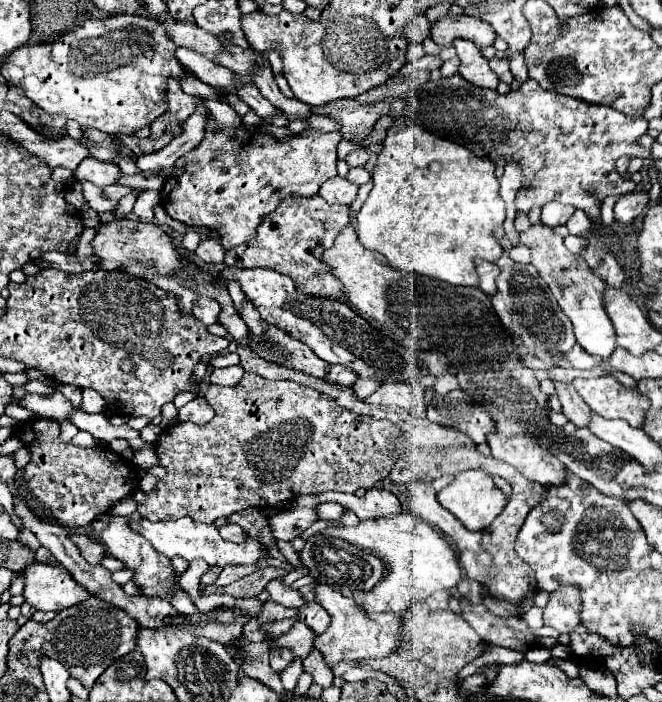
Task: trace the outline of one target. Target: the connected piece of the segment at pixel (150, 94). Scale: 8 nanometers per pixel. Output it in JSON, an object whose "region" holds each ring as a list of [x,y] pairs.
{"region":[[[109,16],[109,18],[103,18],[103,20],[87,20],[83,22],[77,30],[73,32],[67,32],[63,38],[51,42],[51,44],[35,44],[35,46],[21,46],[17,48],[11,56],[5,58],[3,66],[1,66],[1,74],[5,76],[7,82],[19,86],[27,98],[31,98],[37,106],[41,106],[43,110],[47,110],[49,114],[61,114],[65,118],[71,118],[71,120],[77,120],[81,126],[89,126],[89,128],[97,128],[97,130],[103,130],[107,134],[133,134],[145,126],[149,126],[155,118],[159,118],[161,114],[167,112],[167,82],[169,78],[177,80],[177,82],[183,82],[189,76],[195,76],[191,72],[187,72],[187,68],[175,58],[175,42],[171,40],[171,36],[167,34],[165,26],[157,20],[149,20],[149,18],[141,18],[141,16]]]}

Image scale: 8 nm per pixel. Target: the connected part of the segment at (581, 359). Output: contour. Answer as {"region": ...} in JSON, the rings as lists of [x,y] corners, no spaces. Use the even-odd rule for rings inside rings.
{"region":[[[575,344],[569,352],[565,352],[561,358],[559,358],[559,366],[563,368],[577,368],[577,370],[591,370],[595,368],[597,364],[601,362],[601,358],[595,358],[595,356],[589,356],[579,344]]]}

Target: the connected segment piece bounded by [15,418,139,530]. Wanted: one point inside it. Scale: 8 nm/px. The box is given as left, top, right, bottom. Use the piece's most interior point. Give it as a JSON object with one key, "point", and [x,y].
{"point":[77,484]}

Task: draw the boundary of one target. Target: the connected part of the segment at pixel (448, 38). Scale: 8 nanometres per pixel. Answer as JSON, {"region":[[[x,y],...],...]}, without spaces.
{"region":[[[445,14],[431,24],[431,38],[439,46],[451,46],[455,38],[463,38],[463,40],[471,40],[477,48],[485,48],[485,46],[493,46],[495,30],[487,22],[473,16]]]}

